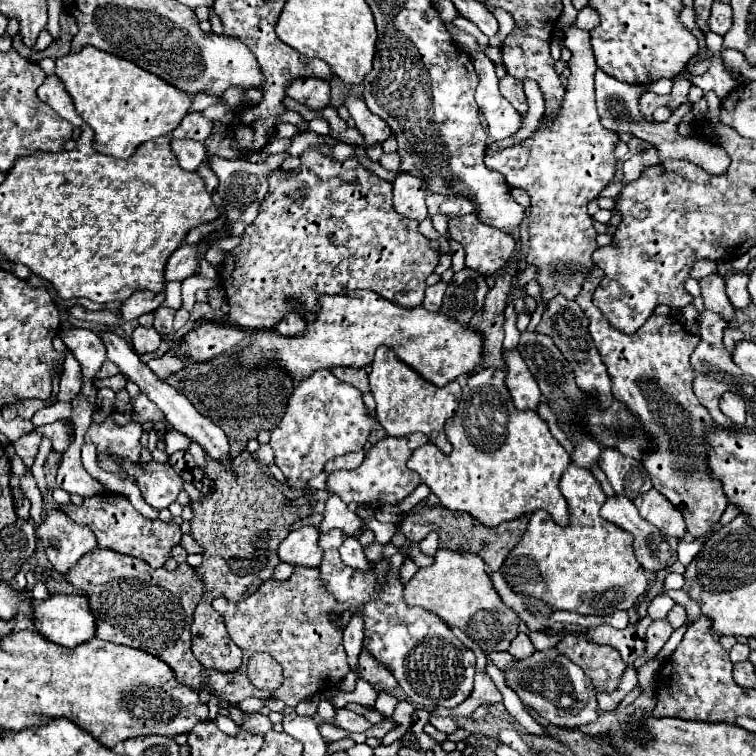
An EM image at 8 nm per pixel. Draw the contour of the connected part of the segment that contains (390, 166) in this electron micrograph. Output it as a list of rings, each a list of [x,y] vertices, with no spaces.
[[[397,151],[393,153],[384,153],[379,163],[387,170],[396,172],[400,167],[401,158]]]

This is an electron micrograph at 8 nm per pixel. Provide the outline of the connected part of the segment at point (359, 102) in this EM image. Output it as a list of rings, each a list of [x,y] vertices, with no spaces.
[[[347,97],[345,99],[345,107],[349,109],[351,117],[355,119],[355,125],[363,133],[367,145],[383,143],[385,139],[391,137],[391,129],[387,127],[387,123],[379,115],[371,113],[369,107],[365,107],[363,99],[359,99],[359,97]]]

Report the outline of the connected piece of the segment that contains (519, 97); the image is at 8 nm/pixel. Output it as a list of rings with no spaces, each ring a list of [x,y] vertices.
[[[505,75],[501,81],[499,81],[499,89],[501,89],[501,95],[521,113],[525,115],[527,113],[527,99],[525,99],[525,93],[523,93],[523,83],[517,79],[513,79],[511,75]]]

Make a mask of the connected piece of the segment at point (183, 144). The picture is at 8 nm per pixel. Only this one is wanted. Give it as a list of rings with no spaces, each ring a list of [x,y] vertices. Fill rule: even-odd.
[[[171,139],[171,149],[179,161],[179,165],[187,171],[195,171],[207,157],[207,149],[203,143],[193,139]]]

